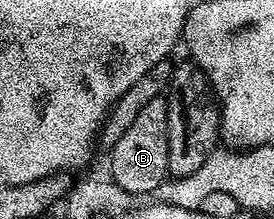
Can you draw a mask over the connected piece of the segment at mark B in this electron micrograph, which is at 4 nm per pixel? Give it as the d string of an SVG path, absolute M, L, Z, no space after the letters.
M164 95L151 98L143 110L135 117L135 122L124 132L123 138L115 142L108 153L109 172L114 184L120 186L130 197L145 196L156 193L156 190L169 176L167 162L167 99Z

